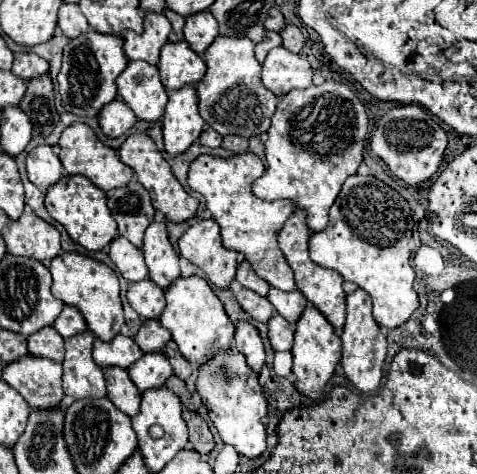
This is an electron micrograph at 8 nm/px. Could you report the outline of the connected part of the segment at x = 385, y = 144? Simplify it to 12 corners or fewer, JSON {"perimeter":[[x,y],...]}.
{"perimeter":[[421,106],[381,116],[369,146],[413,186],[437,172],[447,134]]}

